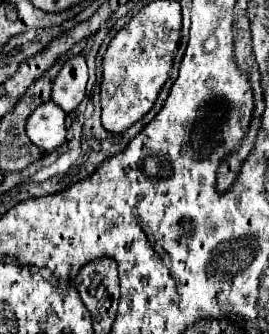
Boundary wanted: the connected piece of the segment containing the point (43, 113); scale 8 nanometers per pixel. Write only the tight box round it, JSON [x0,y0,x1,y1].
[26,103,66,151]

